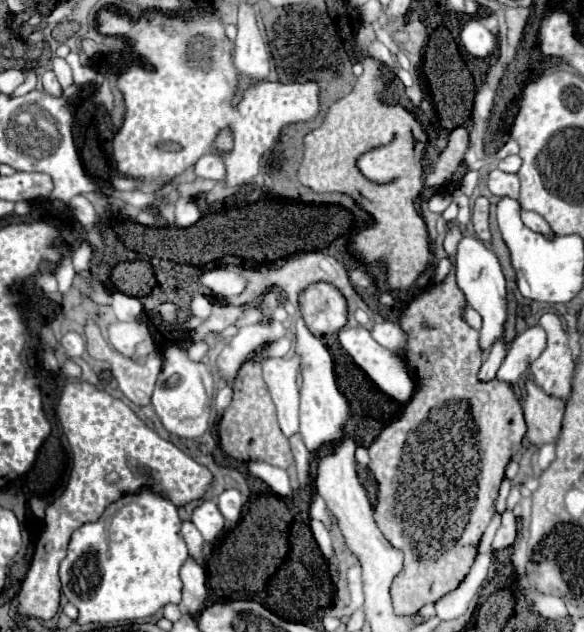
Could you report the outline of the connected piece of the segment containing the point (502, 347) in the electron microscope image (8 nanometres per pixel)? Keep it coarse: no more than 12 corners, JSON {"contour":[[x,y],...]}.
{"contour":[[503,340],[489,350],[479,374],[479,382],[495,378],[507,346]]}

